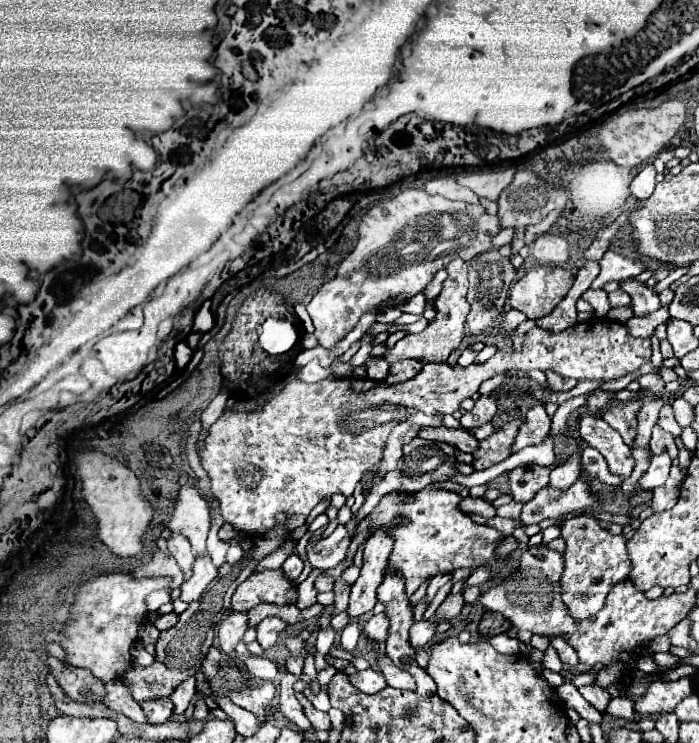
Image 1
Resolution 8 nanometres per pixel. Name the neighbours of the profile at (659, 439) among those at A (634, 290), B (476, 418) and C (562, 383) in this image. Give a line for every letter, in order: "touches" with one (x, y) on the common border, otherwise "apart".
A: apart
B: apart
C: apart

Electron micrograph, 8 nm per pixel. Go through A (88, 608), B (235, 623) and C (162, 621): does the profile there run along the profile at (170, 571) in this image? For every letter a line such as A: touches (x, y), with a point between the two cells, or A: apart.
A: touches (152, 577)
B: apart
C: apart

